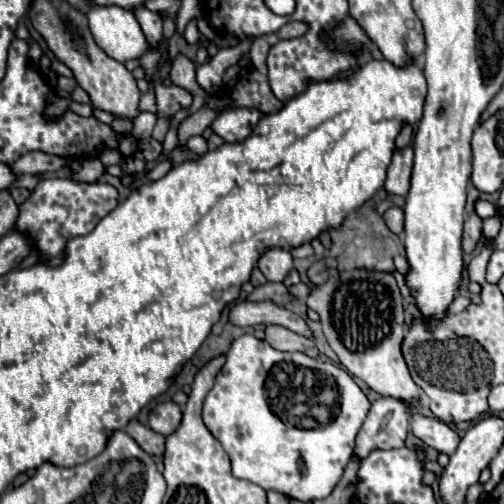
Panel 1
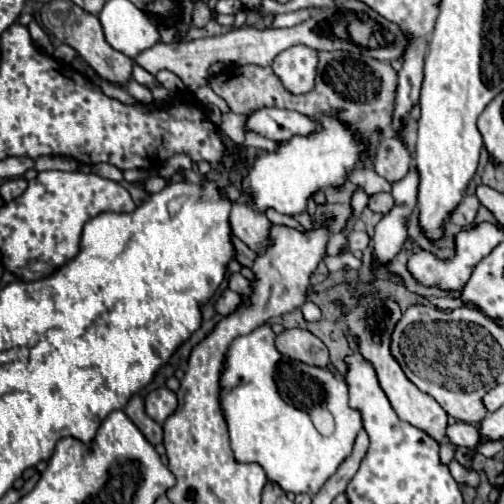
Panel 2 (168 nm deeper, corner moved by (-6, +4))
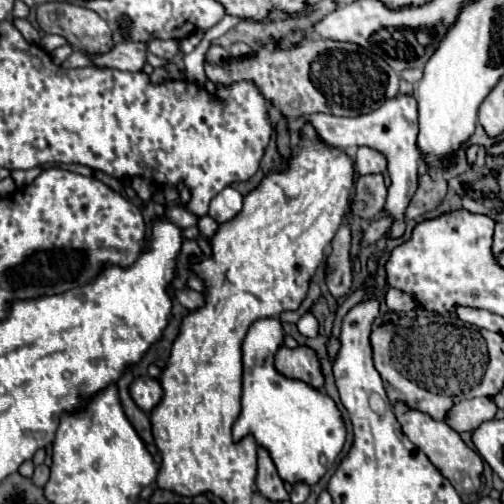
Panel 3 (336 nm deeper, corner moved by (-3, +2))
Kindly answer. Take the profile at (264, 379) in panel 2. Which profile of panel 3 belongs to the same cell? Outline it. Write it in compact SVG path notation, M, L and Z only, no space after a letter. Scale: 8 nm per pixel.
M261 318L251 324L241 346L241 414L233 424L233 438L241 440L245 434L253 434L257 444L269 450L283 480L315 484L339 456L347 430L341 412L329 396L305 382L283 378L275 370L273 358L283 346L283 338L285 332L279 318Z

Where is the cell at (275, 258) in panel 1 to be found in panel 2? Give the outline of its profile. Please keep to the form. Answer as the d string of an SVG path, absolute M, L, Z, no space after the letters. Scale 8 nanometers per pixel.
M234 204L230 212L230 226L234 236L248 244L248 248L258 252L260 256L266 254L266 250L272 246L272 222L264 214L250 212L246 204Z

